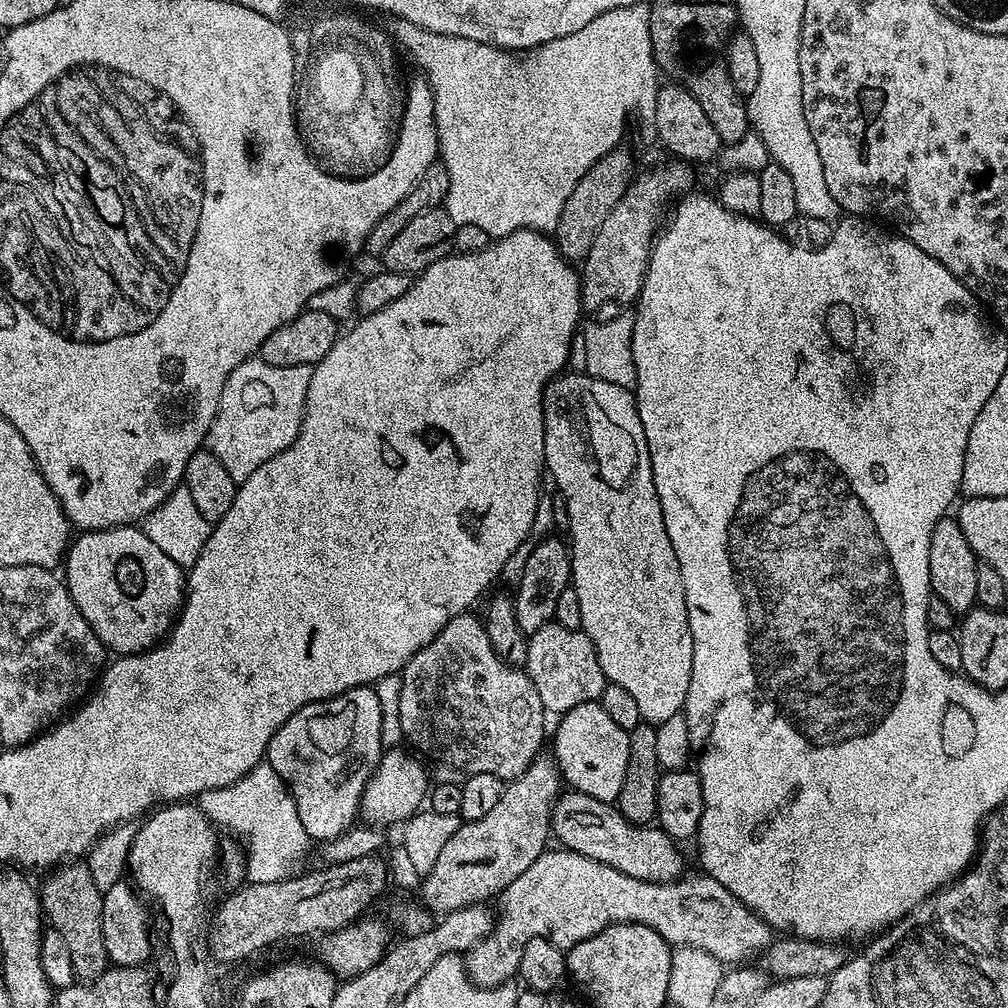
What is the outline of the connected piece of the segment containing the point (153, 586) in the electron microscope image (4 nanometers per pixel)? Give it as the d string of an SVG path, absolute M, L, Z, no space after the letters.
M121 526L119 528L106 528L98 532L81 531L80 536L71 541L67 546L67 553L62 563L62 579L68 586L70 598L74 598L74 602L78 606L78 610L82 610L82 618L86 618L86 622L90 622L90 630L94 630L97 638L104 643L105 649L116 651L120 656L135 656L137 652L146 652L149 648L155 648L157 644L163 641L168 635L181 607L182 607L182 589L186 584L186 572L180 565L174 562L174 558L162 554L162 550L158 550L158 546L154 546L154 542L150 542L150 538L143 530L136 526Z

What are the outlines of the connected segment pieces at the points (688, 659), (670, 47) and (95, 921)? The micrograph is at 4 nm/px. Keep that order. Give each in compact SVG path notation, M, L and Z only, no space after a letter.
M587 374L568 375L553 378L544 387L544 466L566 502L566 532L572 535L570 587L578 594L582 609L580 628L594 642L605 681L622 686L634 697L643 723L658 725L683 713L694 662L694 642L678 558L674 546L670 546L670 534L666 534L635 395L620 385Z
M654 28L654 32L650 32L652 56L656 60L657 69L661 73L669 72L672 75L669 77L675 83L683 84L698 98L698 106L702 106L702 110L706 110L706 118L710 118L714 130L720 136L721 145L739 142L742 138L746 138L746 134L750 131L748 105L745 97L734 86L734 82L730 82L730 70L726 55L726 45L729 39L722 38L721 41L720 38L680 38L676 34L658 34L656 28Z
M65 862L49 871L39 885L40 906L50 928L57 931L70 950L73 974L80 982L96 980L110 966L106 938L102 938L102 902L104 893L94 882L87 863Z

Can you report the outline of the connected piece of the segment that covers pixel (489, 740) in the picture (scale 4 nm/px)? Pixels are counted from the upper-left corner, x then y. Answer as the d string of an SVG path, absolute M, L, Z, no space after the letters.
M467 611L450 618L450 622L446 622L446 626L442 626L442 630L435 638L425 648L418 650L418 654L414 654L414 658L410 658L410 662L406 665L403 672L399 673L400 697L398 698L398 718L402 726L402 734L404 735L404 740L407 743L412 743L413 746L411 745L411 747L421 757L436 755L442 763L453 764L454 767L461 768L464 774L494 774L505 782L517 780L537 760L541 755L540 747L543 744L545 747L546 744L546 736L544 740L544 719L546 719L546 713L542 706L542 698L538 698L538 690L534 690L532 680L528 677L527 671L523 667L507 664L502 662L502 658L498 658L498 654L492 649L492 643L484 629L483 619L479 615L472 615L471 611Z

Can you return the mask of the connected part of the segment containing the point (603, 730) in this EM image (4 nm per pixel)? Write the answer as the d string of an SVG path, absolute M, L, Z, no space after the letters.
M591 700L582 706L574 706L574 710L563 713L559 717L560 725L556 728L556 737L551 737L550 748L554 753L554 759L563 783L569 789L586 794L590 798L598 798L602 802L612 804L619 801L622 784L626 782L626 768L630 762L630 738L629 732L622 730L606 714L604 707L597 701Z

